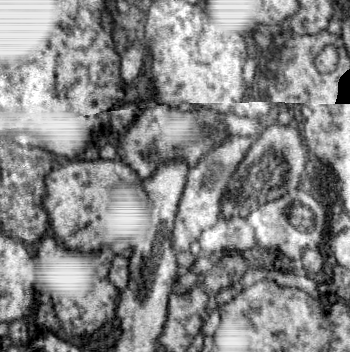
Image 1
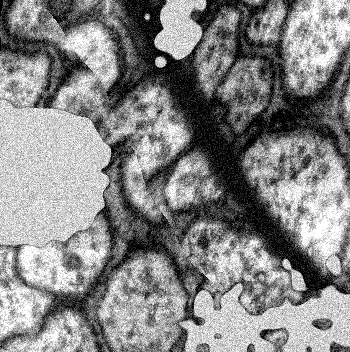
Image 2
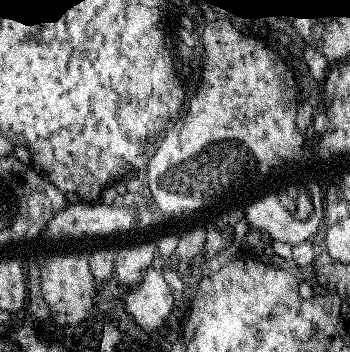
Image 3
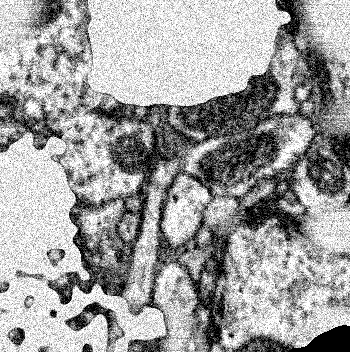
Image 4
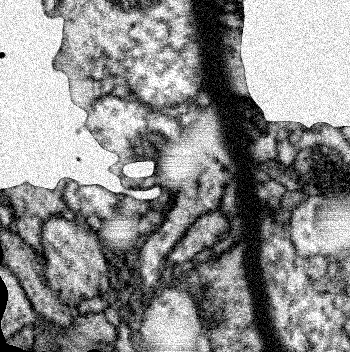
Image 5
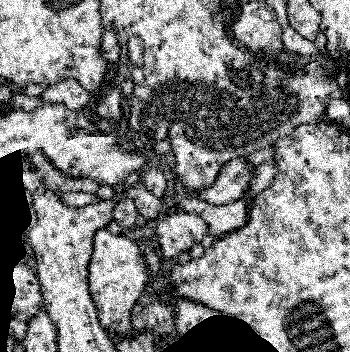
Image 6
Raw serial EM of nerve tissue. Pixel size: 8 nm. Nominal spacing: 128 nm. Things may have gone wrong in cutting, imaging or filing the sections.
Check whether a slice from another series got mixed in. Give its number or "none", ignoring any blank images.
2

